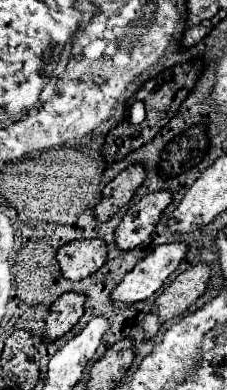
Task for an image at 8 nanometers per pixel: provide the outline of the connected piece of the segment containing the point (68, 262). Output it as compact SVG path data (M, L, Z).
M76 239L62 245L56 253L64 279L78 281L96 273L106 261L106 243L102 239Z

